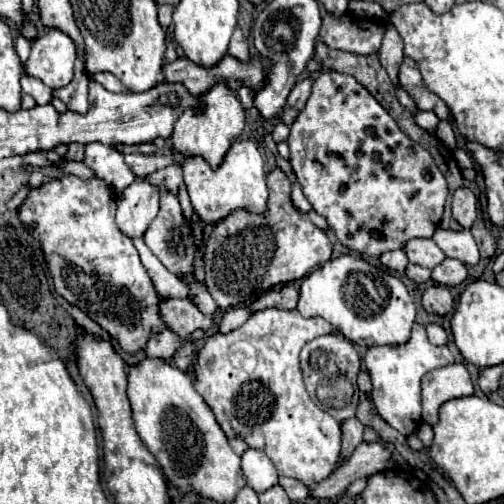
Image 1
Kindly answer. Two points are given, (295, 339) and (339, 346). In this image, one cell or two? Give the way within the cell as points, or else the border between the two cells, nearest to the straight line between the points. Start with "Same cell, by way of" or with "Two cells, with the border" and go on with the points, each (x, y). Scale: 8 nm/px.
Two cells, with the border (314, 401), (305, 387), (299, 355), (302, 348), (310, 340), (324, 334), (331, 334), (334, 330)

